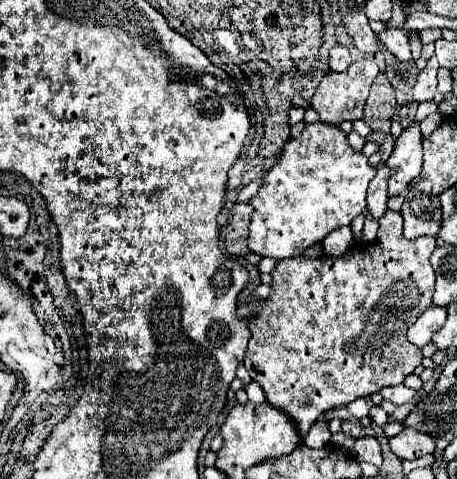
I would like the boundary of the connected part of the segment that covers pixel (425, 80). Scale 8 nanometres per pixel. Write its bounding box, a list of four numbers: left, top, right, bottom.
[414,56,438,102]

